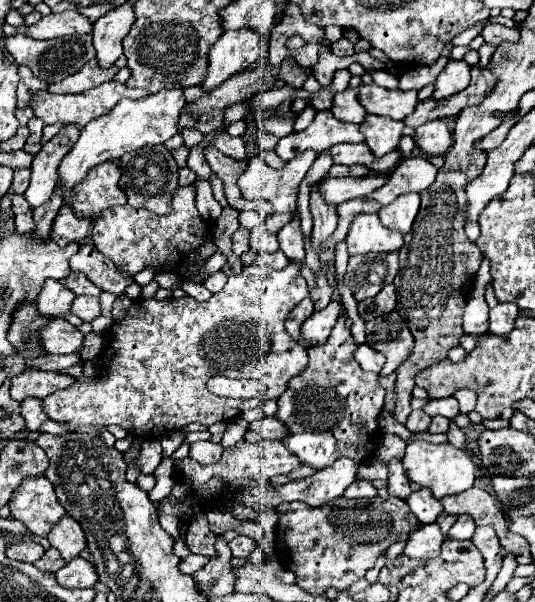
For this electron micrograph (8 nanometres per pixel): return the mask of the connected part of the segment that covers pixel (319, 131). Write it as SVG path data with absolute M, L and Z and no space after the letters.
M329 110L317 112L315 120L301 132L285 136L277 144L277 156L283 160L291 160L305 150L329 150L341 142L363 142L363 134L359 132L359 124L335 120Z

